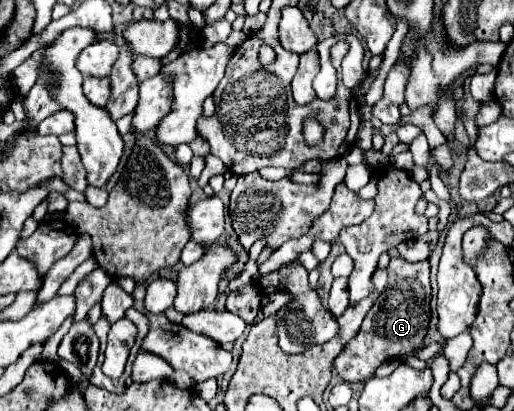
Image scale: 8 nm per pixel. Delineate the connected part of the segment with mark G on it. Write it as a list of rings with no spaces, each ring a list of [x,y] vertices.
[[[394,255],[390,257],[388,265],[386,291],[376,299],[374,307],[368,311],[358,335],[334,359],[334,369],[348,383],[366,381],[374,377],[374,371],[384,361],[418,351],[422,347],[428,323],[430,323],[430,265],[428,261],[410,263],[400,255]]]

